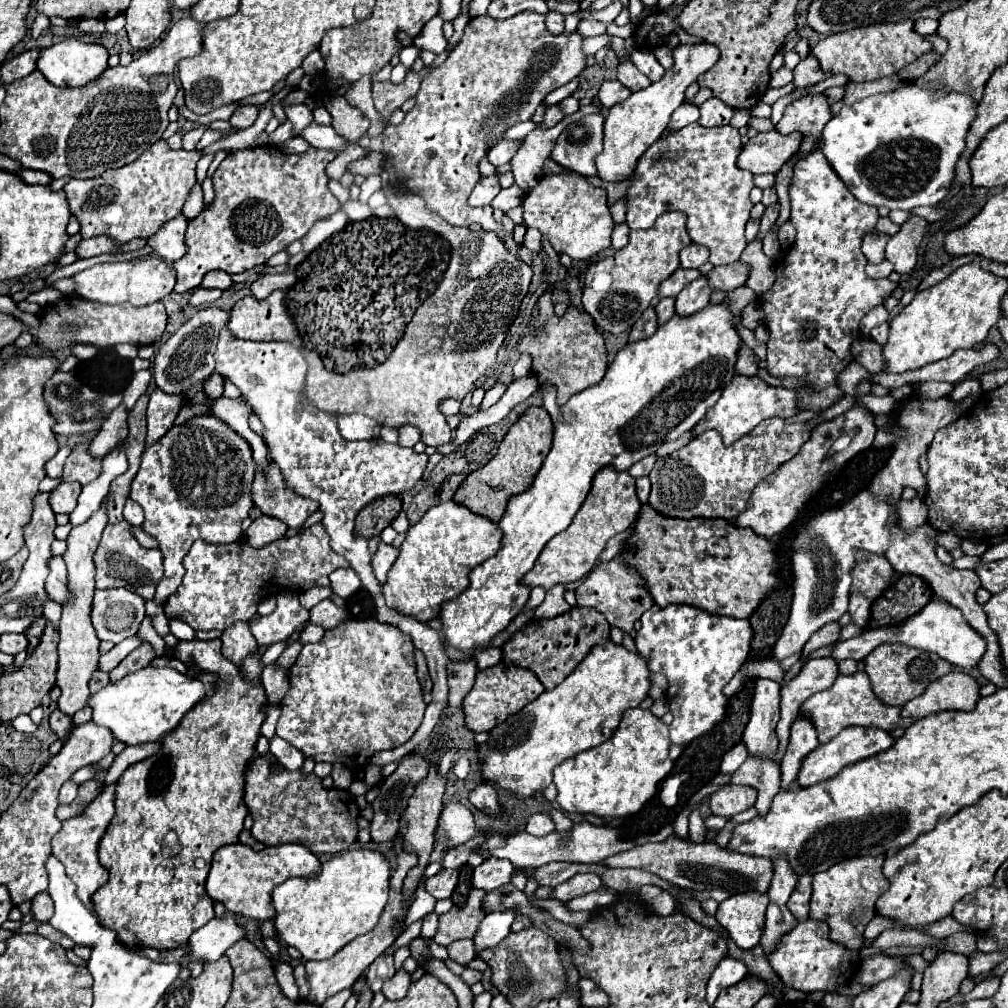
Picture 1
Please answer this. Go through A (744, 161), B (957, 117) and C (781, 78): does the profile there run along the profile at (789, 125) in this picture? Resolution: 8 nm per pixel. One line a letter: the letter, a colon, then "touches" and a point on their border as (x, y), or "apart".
A: touches (788, 134)
B: touches (823, 128)
C: apart

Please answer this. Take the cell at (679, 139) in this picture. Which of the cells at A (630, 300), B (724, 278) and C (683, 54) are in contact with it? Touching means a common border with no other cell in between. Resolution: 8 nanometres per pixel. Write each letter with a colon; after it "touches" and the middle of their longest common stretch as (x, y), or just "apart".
A: touches (663, 213)
B: touches (727, 264)
C: touches (643, 153)

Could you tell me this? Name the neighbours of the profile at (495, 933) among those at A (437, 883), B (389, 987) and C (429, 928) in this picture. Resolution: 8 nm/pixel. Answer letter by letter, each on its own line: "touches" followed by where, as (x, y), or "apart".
A: apart
B: apart
C: apart

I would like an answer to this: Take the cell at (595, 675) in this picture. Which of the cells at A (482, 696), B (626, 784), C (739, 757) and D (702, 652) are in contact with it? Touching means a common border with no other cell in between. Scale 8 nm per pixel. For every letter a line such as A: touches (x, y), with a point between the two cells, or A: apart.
A: touches (516, 712)
B: touches (594, 746)
C: apart
D: touches (646, 661)

